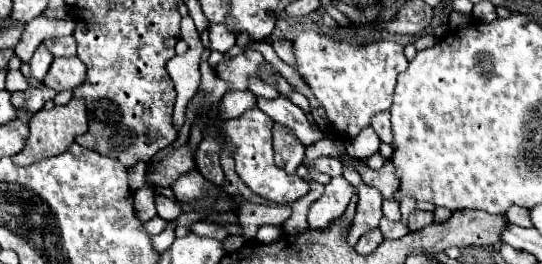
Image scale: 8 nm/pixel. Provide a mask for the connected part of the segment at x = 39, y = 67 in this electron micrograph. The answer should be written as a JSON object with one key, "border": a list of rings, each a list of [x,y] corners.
{"border":[[[40,44],[40,46],[36,48],[32,60],[30,60],[30,74],[32,74],[36,80],[42,80],[42,78],[46,76],[46,72],[48,72],[52,60],[54,60],[54,56],[50,54],[50,50],[48,50],[44,44]]]}

